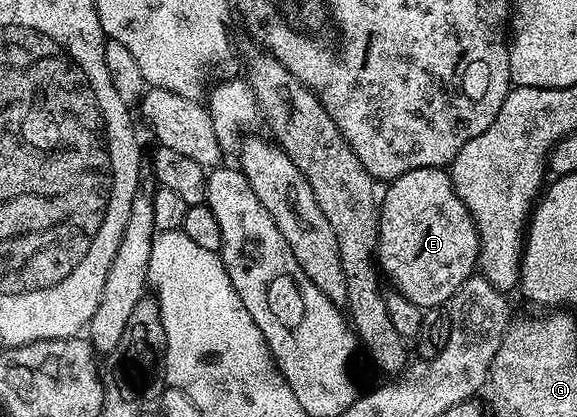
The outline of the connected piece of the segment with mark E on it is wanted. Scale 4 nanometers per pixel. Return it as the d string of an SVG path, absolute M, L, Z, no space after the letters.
M432 166L419 168L394 178L384 187L379 202L376 261L384 277L393 281L392 289L407 296L411 304L422 308L441 308L454 292L469 278L474 277L481 256L481 241L469 209L453 190L453 182L444 169Z

